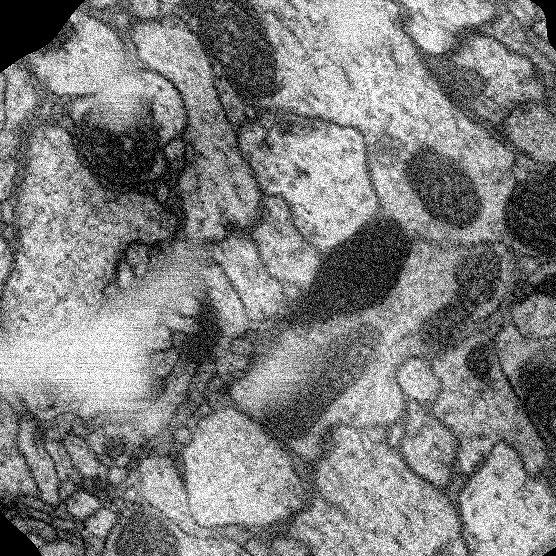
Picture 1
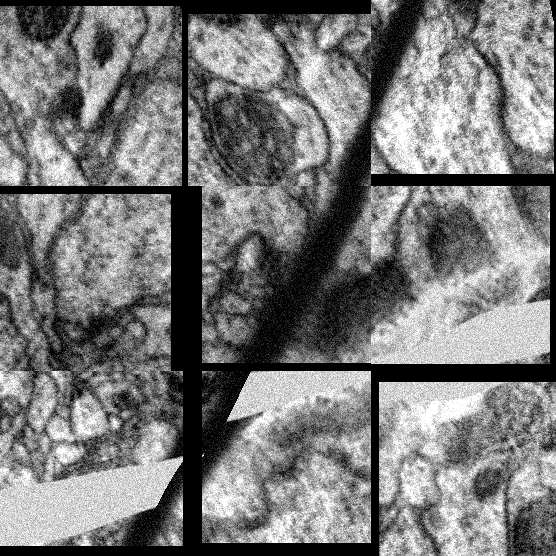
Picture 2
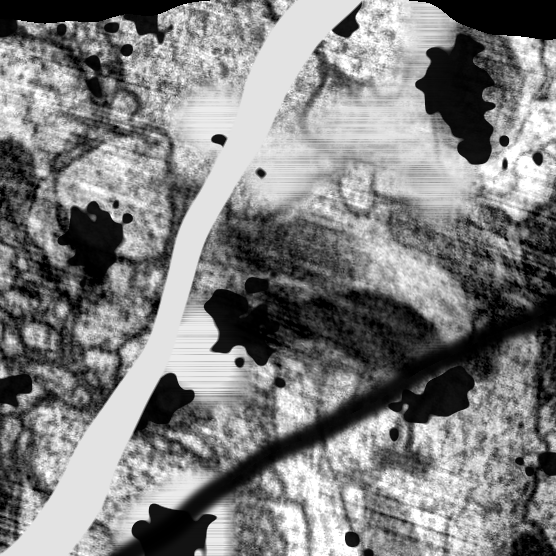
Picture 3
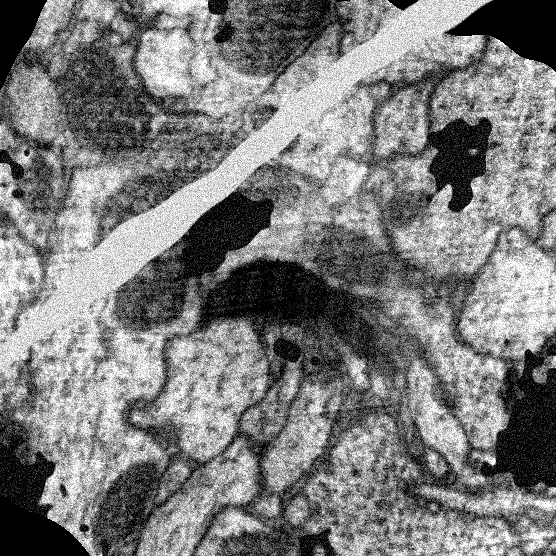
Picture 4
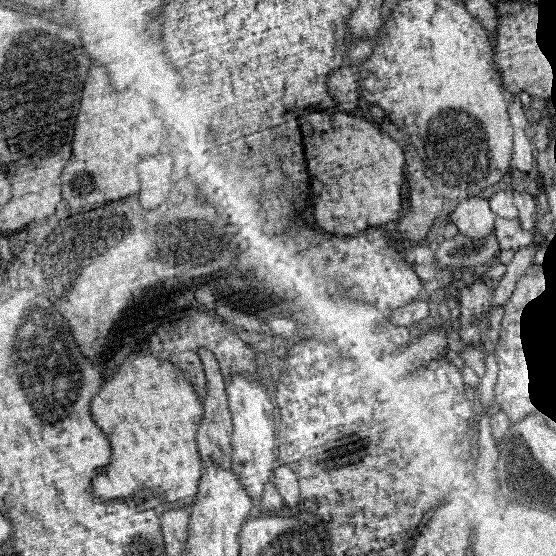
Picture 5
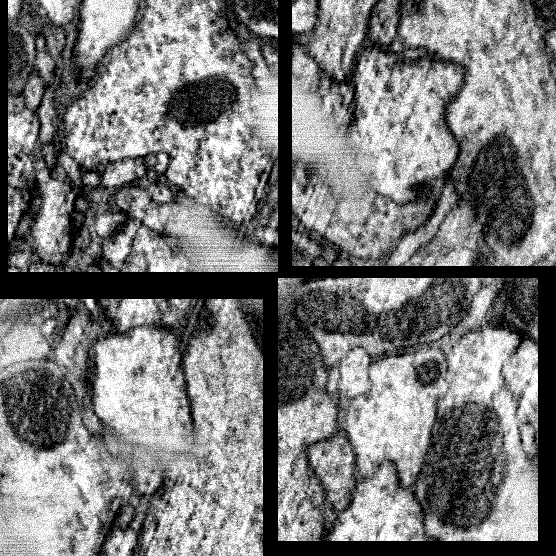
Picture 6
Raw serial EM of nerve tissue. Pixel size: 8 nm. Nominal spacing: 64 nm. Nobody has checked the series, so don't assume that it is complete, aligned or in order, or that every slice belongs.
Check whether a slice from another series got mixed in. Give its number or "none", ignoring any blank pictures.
none

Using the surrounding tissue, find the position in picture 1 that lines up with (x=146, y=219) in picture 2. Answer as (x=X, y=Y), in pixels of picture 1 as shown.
(x=66, y=246)

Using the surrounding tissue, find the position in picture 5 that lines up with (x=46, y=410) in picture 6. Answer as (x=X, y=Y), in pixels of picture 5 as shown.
(x=448, y=148)

